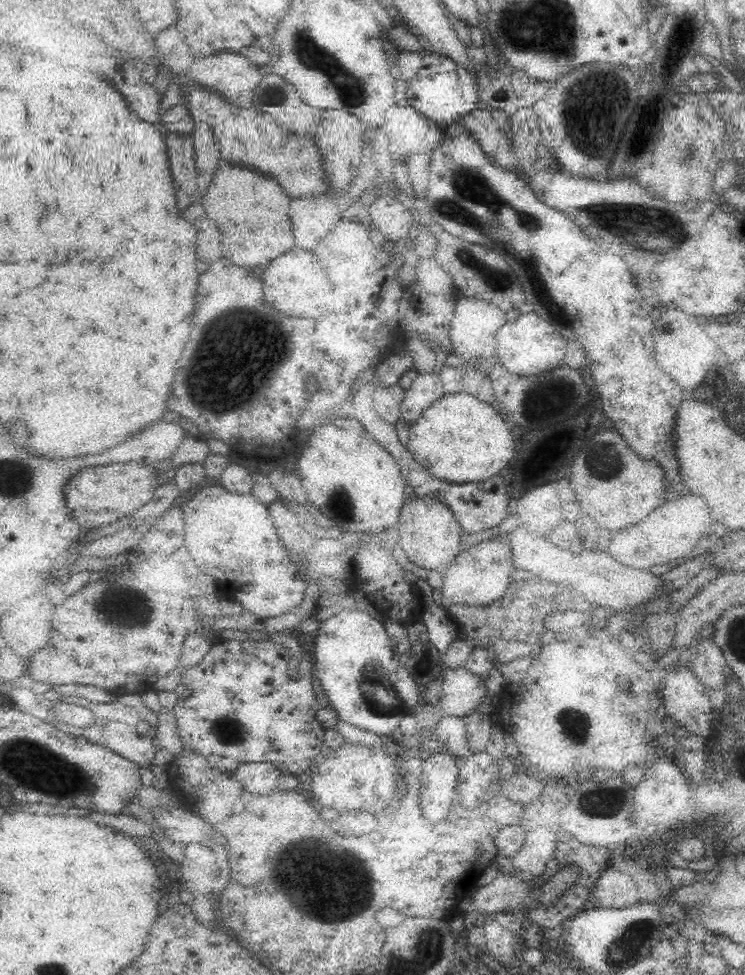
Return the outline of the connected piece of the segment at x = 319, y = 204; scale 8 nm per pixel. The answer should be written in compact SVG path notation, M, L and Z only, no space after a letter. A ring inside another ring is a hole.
M328 194L294 198L288 212L293 237L298 248L314 250L344 217L337 206L336 197Z

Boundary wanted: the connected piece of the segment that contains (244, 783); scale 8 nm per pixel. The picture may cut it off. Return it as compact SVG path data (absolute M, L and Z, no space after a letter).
M244 763L230 775L233 784L250 794L269 795L288 783L281 771L270 763Z

